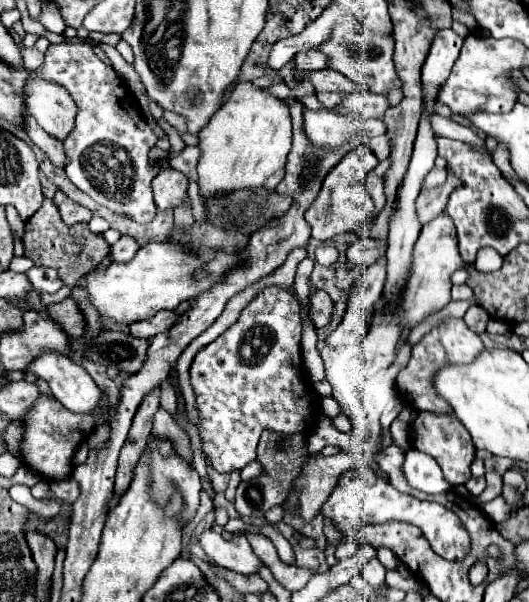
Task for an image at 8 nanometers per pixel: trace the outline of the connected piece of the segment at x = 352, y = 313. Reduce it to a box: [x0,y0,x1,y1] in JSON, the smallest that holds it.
[326,256,386,348]

